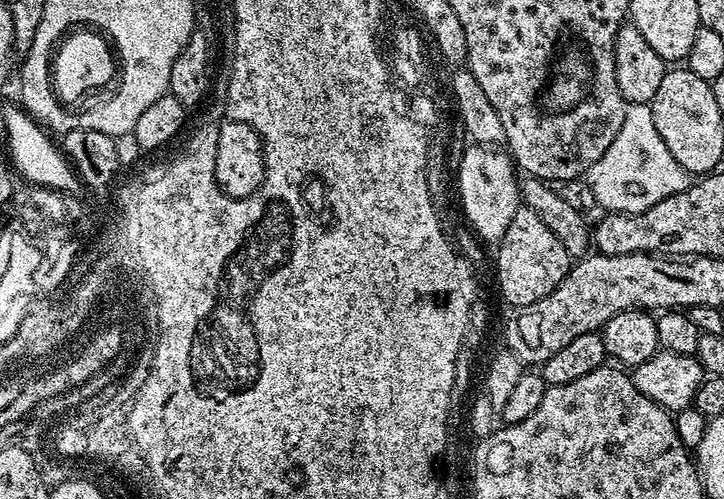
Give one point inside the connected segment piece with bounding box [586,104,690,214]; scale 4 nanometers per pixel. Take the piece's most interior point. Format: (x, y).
(638, 170)

